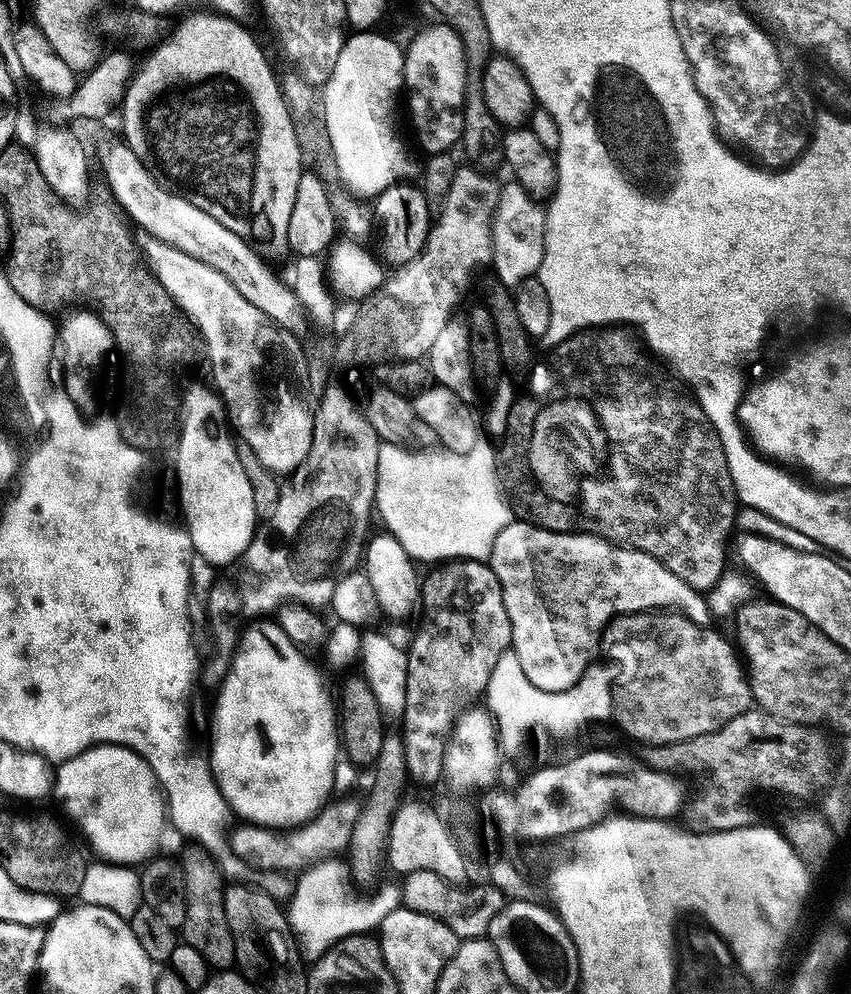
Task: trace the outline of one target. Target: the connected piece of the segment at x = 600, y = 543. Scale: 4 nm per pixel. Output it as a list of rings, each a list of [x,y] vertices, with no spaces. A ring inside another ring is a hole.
[[[523,518],[511,522],[505,523],[492,537],[486,563],[496,576],[508,615],[506,628],[510,633],[511,655],[522,674],[534,686],[564,688],[579,677],[581,669],[590,660],[587,648],[594,644],[594,636],[584,632],[584,619],[595,604],[616,603],[617,613],[629,613],[648,609],[675,609],[682,606],[680,604],[694,604],[699,598],[701,601],[699,591],[636,546],[613,543],[591,532],[555,532]]]

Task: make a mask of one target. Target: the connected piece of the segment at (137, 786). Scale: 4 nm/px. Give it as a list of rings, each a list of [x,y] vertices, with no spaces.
[[[95,744],[63,761],[55,771],[52,794],[63,810],[76,820],[100,857],[116,864],[140,866],[157,853],[155,851],[162,840],[164,824],[166,828],[166,801],[153,769],[132,748],[122,744]]]

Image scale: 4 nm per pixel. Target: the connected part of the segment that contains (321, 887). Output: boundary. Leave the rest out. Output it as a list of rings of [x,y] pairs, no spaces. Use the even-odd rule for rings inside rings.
[[[329,858],[309,864],[295,877],[296,889],[292,892],[292,901],[288,908],[286,904],[291,939],[299,955],[308,962],[319,960],[339,940],[379,929],[382,918],[386,918],[386,914],[390,914],[398,906],[398,892],[395,887],[384,888],[381,892],[374,893],[369,900],[355,896],[352,893],[353,881],[350,879],[349,869],[342,868],[337,862],[337,859]]]

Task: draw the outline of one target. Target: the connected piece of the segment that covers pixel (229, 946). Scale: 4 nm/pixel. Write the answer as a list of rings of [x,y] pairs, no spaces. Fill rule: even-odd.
[[[201,846],[188,848],[178,863],[182,870],[182,882],[186,894],[186,918],[182,929],[183,943],[194,946],[202,958],[206,958],[209,969],[228,970],[236,963],[234,938],[230,934],[230,926],[226,922],[224,909],[224,890],[226,879],[216,865],[217,857],[209,849]]]

